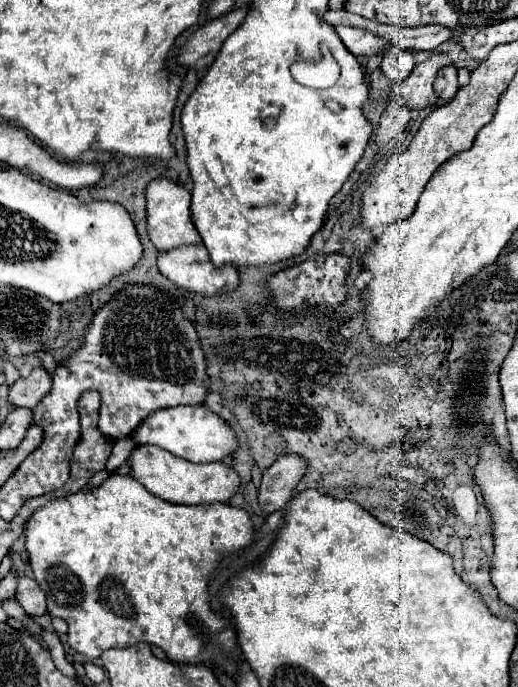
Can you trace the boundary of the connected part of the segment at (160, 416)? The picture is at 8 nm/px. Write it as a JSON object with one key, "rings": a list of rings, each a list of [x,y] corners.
{"rings":[[[176,406],[168,410],[152,412],[138,428],[132,432],[132,442],[136,444],[154,444],[162,450],[168,450],[174,456],[192,460],[192,462],[218,462],[224,456],[230,456],[236,450],[236,436],[228,424],[208,410],[206,406]]]}

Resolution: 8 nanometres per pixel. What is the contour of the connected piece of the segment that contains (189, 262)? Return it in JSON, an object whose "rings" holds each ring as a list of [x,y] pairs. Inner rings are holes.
{"rings":[[[182,246],[176,250],[164,252],[158,256],[158,268],[176,286],[180,286],[188,292],[194,292],[194,294],[220,296],[220,294],[230,294],[230,292],[234,292],[234,288],[238,288],[238,270],[234,266],[224,266],[222,270],[214,268],[204,246]]]}

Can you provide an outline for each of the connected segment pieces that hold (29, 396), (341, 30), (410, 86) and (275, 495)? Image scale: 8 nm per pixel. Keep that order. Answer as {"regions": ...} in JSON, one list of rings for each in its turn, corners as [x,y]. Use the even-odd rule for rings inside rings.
{"regions":[[[[36,366],[30,376],[16,380],[10,386],[10,402],[14,406],[24,406],[24,408],[34,408],[52,388],[52,374],[44,370],[42,366]]],[[[336,26],[335,30],[344,42],[344,46],[354,54],[354,56],[372,56],[376,52],[386,52],[390,48],[390,44],[386,44],[384,40],[376,38],[372,32],[368,30],[360,30],[360,28],[350,28],[350,26]]],[[[432,52],[428,60],[414,66],[412,74],[404,82],[392,88],[390,98],[400,98],[408,104],[408,108],[414,108],[414,110],[434,106],[438,98],[432,90],[432,84],[438,70],[446,64],[452,64],[448,52]]],[[[282,456],[268,470],[264,470],[262,484],[258,488],[258,502],[264,514],[284,510],[292,498],[292,490],[304,474],[306,462],[300,456]]]]}

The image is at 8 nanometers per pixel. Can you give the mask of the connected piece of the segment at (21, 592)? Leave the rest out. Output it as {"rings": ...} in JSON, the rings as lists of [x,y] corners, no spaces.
{"rings":[[[18,578],[14,600],[24,608],[28,616],[42,616],[46,612],[46,596],[32,578]]]}

